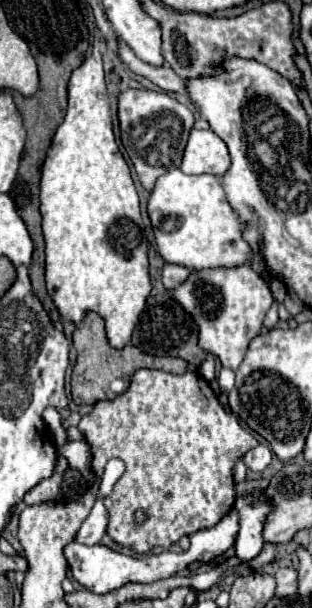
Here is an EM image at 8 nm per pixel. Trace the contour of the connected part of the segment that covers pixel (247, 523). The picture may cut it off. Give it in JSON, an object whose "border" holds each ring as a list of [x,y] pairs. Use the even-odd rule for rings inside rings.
{"border":[[[256,491],[250,497],[236,499],[238,513],[240,513],[240,535],[236,541],[236,557],[244,563],[254,559],[262,547],[262,529],[266,513],[270,511],[270,503],[264,497],[264,491]]]}

